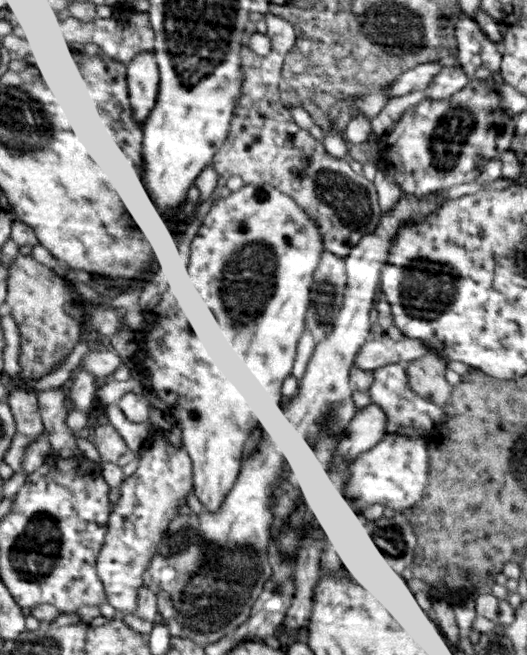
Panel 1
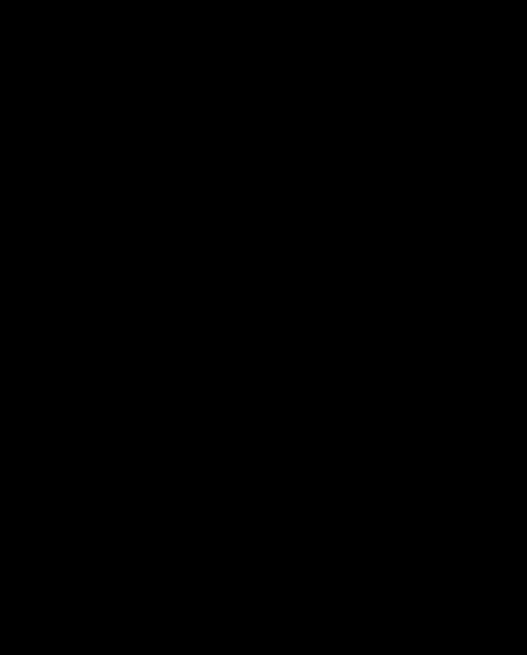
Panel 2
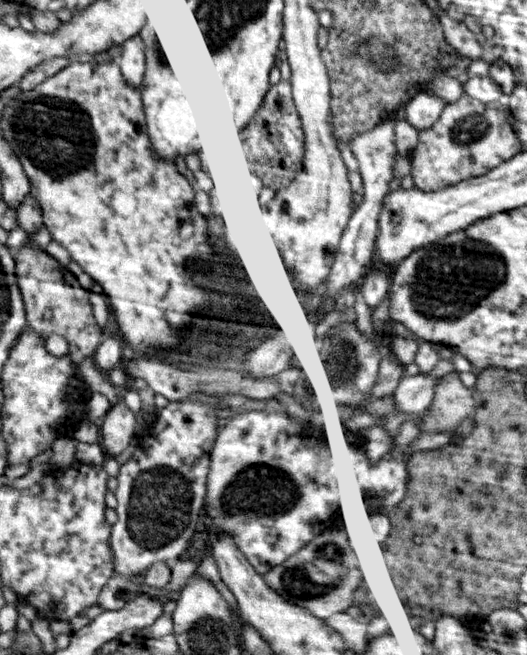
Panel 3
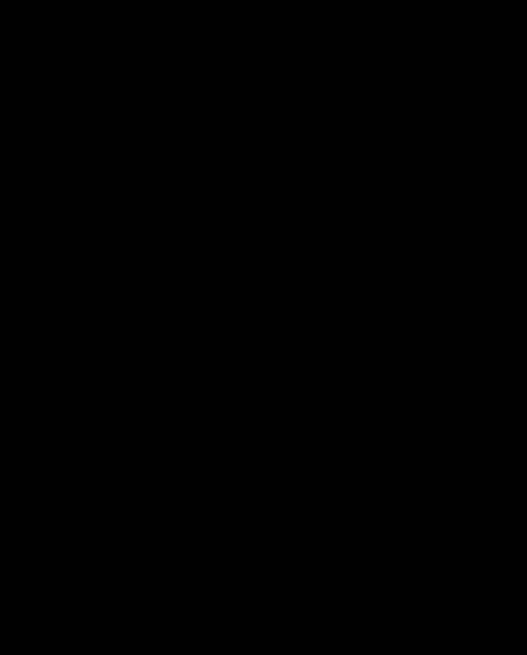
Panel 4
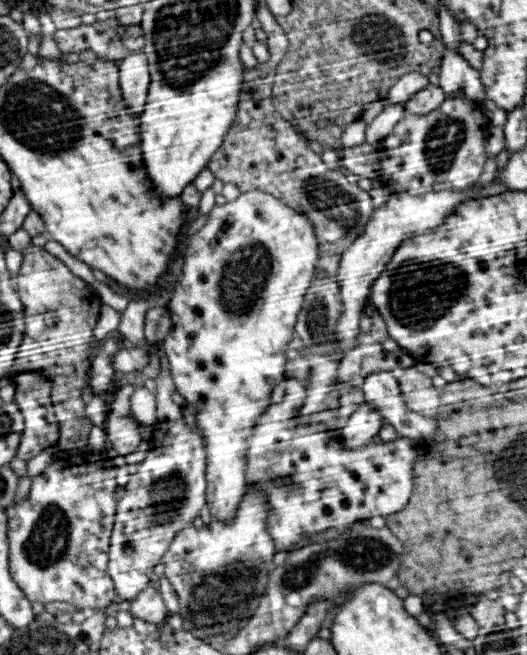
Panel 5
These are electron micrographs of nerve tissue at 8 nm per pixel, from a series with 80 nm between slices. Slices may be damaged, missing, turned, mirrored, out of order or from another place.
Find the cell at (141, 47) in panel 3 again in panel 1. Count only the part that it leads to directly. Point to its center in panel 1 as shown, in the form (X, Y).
(144, 75)

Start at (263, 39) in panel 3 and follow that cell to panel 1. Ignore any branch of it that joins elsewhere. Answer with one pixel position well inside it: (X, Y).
(198, 27)

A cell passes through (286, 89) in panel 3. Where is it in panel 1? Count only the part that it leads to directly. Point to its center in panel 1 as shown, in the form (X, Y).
(265, 147)

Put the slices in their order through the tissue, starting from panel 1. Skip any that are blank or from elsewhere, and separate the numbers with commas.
1, 5, 3

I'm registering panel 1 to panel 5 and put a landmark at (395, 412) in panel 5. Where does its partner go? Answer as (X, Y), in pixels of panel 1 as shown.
(409, 403)

